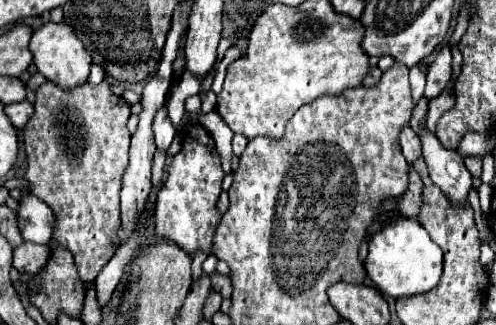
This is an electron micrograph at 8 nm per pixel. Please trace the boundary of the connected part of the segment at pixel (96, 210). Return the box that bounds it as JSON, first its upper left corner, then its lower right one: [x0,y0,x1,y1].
[24,81,130,281]

